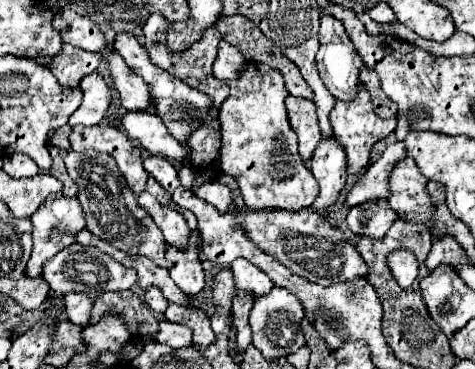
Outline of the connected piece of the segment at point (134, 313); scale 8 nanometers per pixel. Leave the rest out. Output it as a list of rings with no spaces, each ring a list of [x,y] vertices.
[[[132,291],[100,295],[94,301],[90,323],[98,323],[108,309],[114,309],[118,311],[118,315],[124,317],[134,341],[140,341],[140,343],[152,341],[152,335],[158,331],[158,321],[152,309],[146,307],[146,303],[142,303]]]

